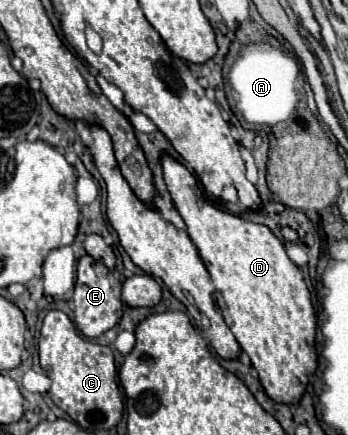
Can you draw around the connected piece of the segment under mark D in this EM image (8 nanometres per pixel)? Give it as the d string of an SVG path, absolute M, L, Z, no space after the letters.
M163 156L163 176L167 190L175 202L175 208L187 224L187 234L197 246L199 256L207 272L211 274L211 280L215 284L215 298L223 312L225 324L241 344L243 352L251 358L253 368L259 372L261 386L265 388L271 400L279 404L297 404L305 394L309 376L317 370L317 350L315 350L317 318L301 270L289 260L283 242L275 238L267 226L253 224L243 220L241 216L213 208L203 198L195 176L185 166L175 162L171 156Z

